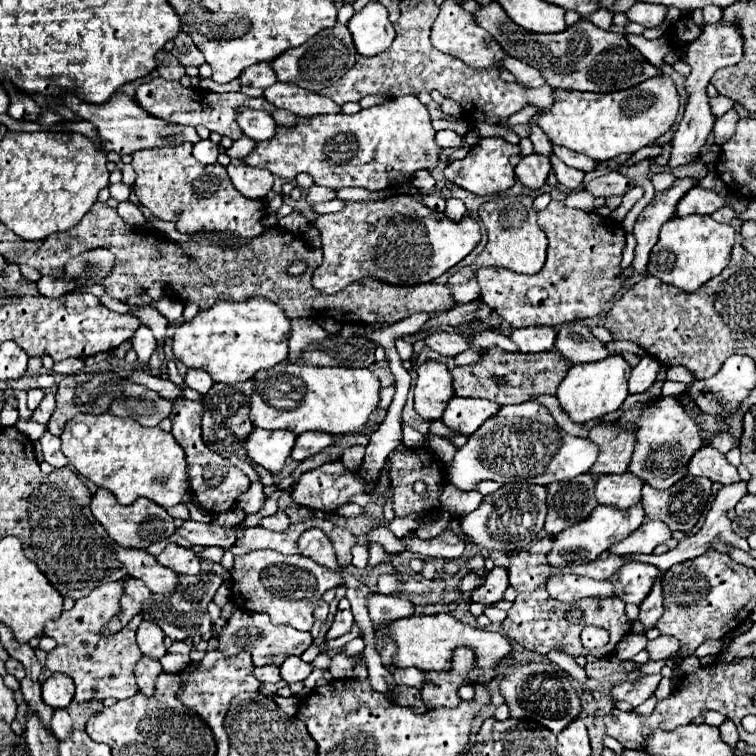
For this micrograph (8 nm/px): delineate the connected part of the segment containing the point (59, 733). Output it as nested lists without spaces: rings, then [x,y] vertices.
[[[55,710],[53,714],[53,722],[51,722],[53,734],[57,738],[67,738],[71,734],[71,716],[67,714],[67,710]]]

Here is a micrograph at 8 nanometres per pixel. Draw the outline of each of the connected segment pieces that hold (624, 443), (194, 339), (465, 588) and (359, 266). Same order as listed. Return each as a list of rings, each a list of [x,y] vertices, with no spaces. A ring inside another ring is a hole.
[[[615,422],[607,426],[595,424],[591,428],[589,440],[595,442],[599,448],[599,456],[589,474],[597,478],[603,474],[623,474],[627,470],[635,444],[633,430],[619,430]]]
[[[255,298],[245,302],[219,302],[199,312],[193,320],[177,326],[173,354],[187,368],[205,370],[213,382],[235,384],[251,380],[261,368],[273,368],[289,354],[289,318],[277,304]]]
[[[469,572],[461,582],[459,582],[459,586],[455,588],[457,592],[473,592],[475,588],[479,588],[481,586],[481,578],[475,574],[475,572]]]
[[[395,194],[385,200],[347,202],[341,212],[319,216],[311,224],[321,234],[325,256],[323,264],[313,272],[313,286],[323,294],[337,294],[363,278],[375,278],[395,286],[433,282],[459,264],[481,240],[479,224],[471,216],[453,222],[443,212],[427,208],[409,194]]]

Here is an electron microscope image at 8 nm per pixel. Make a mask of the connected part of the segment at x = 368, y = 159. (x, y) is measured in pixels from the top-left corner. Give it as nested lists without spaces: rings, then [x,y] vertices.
[[[401,96],[353,116],[327,114],[299,118],[295,126],[279,124],[269,142],[259,142],[253,152],[243,158],[243,164],[267,168],[285,180],[307,172],[315,184],[333,190],[343,186],[359,186],[365,190],[393,188],[409,182],[421,168],[431,170],[437,162],[439,146],[435,144],[435,130],[427,108],[415,96]]]

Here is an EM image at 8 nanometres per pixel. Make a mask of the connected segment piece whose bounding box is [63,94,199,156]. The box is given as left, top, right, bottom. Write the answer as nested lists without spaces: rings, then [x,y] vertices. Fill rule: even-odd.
[[[63,94],[63,102],[73,112],[77,112],[83,120],[89,120],[91,124],[95,124],[105,152],[115,150],[123,156],[123,154],[135,154],[137,150],[143,150],[143,148],[177,146],[183,142],[193,142],[193,144],[199,142],[195,128],[179,126],[179,124],[167,124],[165,120],[159,120],[155,116],[147,116],[147,112],[143,112],[143,108],[139,108],[139,104],[135,104],[133,98],[123,96],[123,94],[115,94],[111,100],[107,100],[105,104],[99,104],[99,106],[81,102],[73,94]]]

